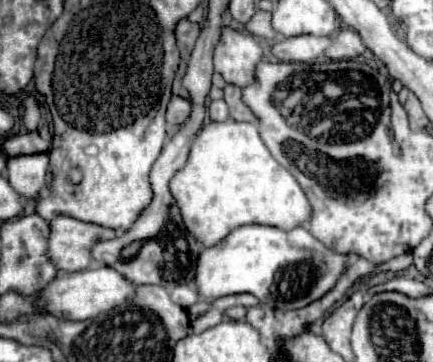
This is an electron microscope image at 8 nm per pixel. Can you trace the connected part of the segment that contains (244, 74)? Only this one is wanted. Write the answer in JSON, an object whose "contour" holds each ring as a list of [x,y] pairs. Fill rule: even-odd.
{"contour":[[[229,28],[221,32],[221,40],[213,54],[213,64],[229,84],[245,88],[253,84],[255,66],[261,58],[263,50],[255,36]]]}

